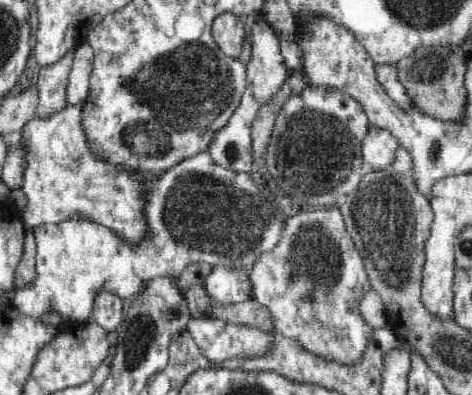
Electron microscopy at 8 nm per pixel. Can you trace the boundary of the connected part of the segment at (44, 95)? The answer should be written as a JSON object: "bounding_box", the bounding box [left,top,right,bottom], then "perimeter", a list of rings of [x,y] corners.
{"bounding_box":[37,46,80,115],"perimeter":[[[71,46],[69,52],[60,61],[52,65],[41,66],[38,73],[37,89],[39,104],[37,112],[40,115],[51,114],[52,112],[65,108],[66,86],[73,66],[74,55],[80,46]]]}

